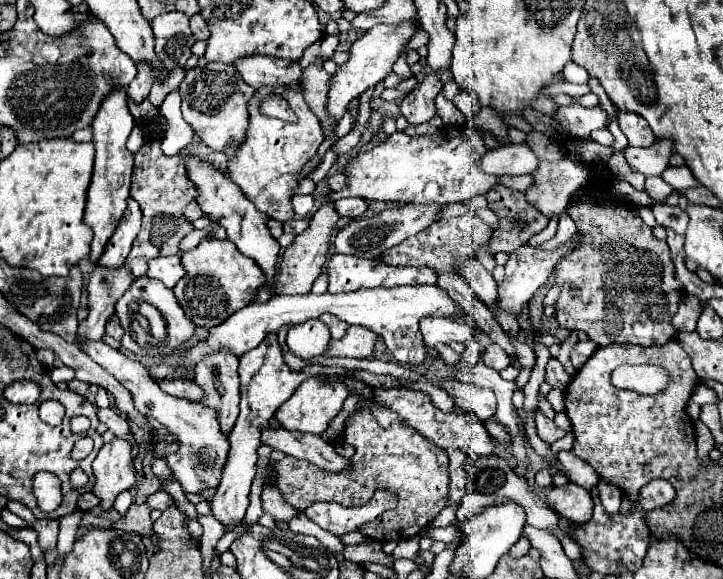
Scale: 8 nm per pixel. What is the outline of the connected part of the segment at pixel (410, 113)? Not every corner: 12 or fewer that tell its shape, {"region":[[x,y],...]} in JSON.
{"region":[[425,73],[399,105],[409,123],[425,123],[435,115],[435,97],[443,81]]}

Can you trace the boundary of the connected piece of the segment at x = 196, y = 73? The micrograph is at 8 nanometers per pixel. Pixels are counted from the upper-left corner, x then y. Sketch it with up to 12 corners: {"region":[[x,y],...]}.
{"region":[[233,65],[181,81],[183,119],[213,151],[245,141],[255,89]]}

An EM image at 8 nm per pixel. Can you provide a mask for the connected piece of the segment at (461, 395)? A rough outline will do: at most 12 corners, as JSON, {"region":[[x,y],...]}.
{"region":[[447,379],[461,409],[487,421],[497,403],[491,389]]}

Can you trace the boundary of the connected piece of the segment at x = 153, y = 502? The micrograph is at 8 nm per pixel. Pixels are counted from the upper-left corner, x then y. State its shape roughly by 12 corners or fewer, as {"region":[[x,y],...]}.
{"region":[[163,491],[147,497],[149,509],[167,509],[171,497]]}

